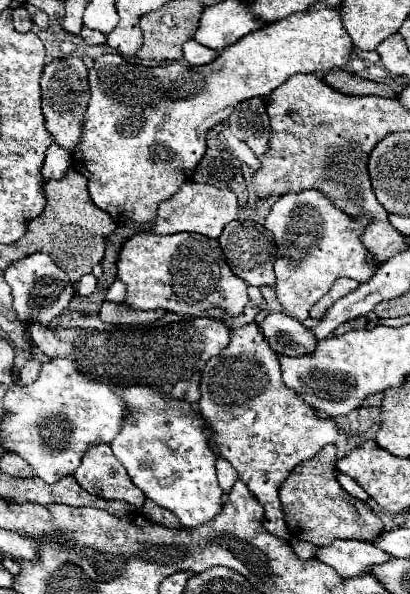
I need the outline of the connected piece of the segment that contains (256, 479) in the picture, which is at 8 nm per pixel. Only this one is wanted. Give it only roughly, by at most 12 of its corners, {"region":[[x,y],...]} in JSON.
{"region":[[255,321],[205,365],[219,455],[291,535],[277,495],[335,443]]}

